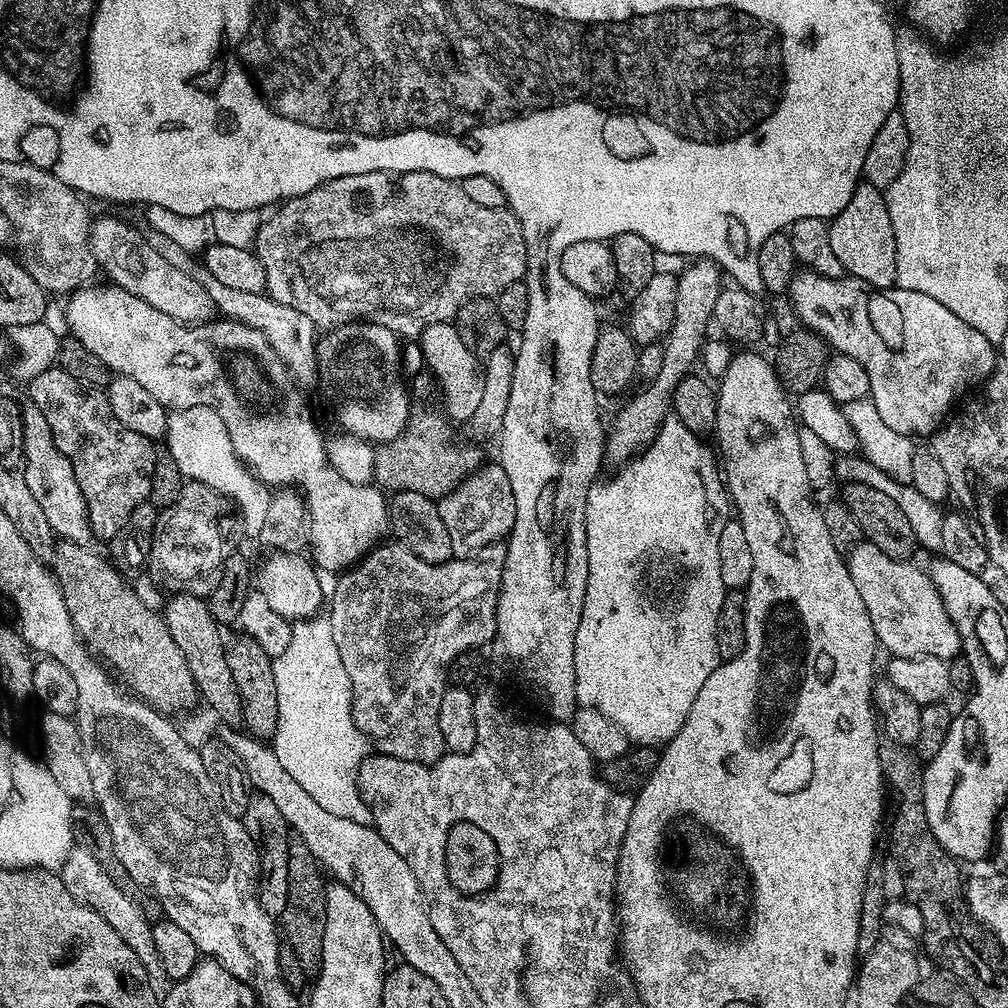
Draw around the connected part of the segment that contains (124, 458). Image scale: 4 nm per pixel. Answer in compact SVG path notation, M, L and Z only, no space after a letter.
M59 366L47 368L32 380L27 381L27 399L34 401L38 410L46 414L46 423L50 425L50 434L54 434L54 446L70 458L74 466L74 474L78 486L88 503L88 518L91 531L97 532L104 540L115 541L120 535L122 526L126 526L126 518L134 514L139 504L145 503L150 494L150 482L156 469L156 448L153 441L134 430L127 429L111 412L110 402L103 391L70 378L66 370Z

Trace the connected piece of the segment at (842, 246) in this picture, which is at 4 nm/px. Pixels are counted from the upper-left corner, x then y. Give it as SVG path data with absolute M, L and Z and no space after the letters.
M867 182L857 183L854 194L850 194L850 202L832 217L828 233L830 247L835 256L844 261L847 275L857 276L875 289L896 287L896 239L894 226L890 226L890 210L881 189Z

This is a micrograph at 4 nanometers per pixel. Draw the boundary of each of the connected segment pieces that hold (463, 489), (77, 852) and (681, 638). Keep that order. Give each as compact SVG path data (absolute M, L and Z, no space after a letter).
M499 462L478 468L465 475L451 492L439 497L436 504L442 526L446 526L446 534L450 534L450 546L456 558L472 558L483 553L489 544L503 541L514 526L514 490L510 490L510 478L506 478L506 470L502 470Z
M79 846L73 847L66 862L58 870L60 881L64 883L66 890L70 890L72 897L79 904L87 904L99 916L106 918L114 934L118 934L118 938L122 938L122 942L126 942L126 946L130 946L130 950L138 954L138 962L146 970L148 981L154 991L158 994L167 993L170 981L166 970L162 970L162 958L158 958L158 949L154 946L152 924L140 913L139 906L131 900L133 897L120 889L117 877L112 877L112 874L109 869L102 866L102 862L98 862L98 858L94 858L94 854L90 854L90 850Z
M676 415L664 419L660 433L639 457L619 469L609 484L601 483L588 491L588 505L584 515L586 526L586 550L588 551L588 585L582 606L582 618L578 622L578 634L574 638L574 678L576 679L576 702L581 709L592 708L617 724L636 746L663 746L672 740L686 722L698 690L706 686L706 678L714 674L718 663L718 614L722 610L725 587L722 582L722 566L718 566L718 538L722 538L722 526L730 518L730 497L718 467L717 457L707 448L705 441L696 436Z

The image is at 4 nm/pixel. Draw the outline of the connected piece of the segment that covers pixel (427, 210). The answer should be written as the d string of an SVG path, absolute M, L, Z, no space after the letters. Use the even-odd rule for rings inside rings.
M387 172L350 174L327 180L325 184L319 184L306 194L283 201L273 211L277 212L269 220L267 217L261 223L254 245L256 256L266 270L267 295L283 306L292 306L299 313L306 314L310 322L320 330L331 330L340 327L341 324L353 322L371 322L380 324L383 328L395 329L400 316L405 316L408 320L422 320L421 322L451 321L456 311L466 301L476 296L495 298L499 292L506 290L506 286L510 286L510 282L523 280L528 261L526 238L522 238L522 226L511 208L505 206L490 210L487 206L478 206L460 189L457 181L447 180L445 176L433 172L401 172L393 179L396 180L393 184L388 180L391 179ZM320 280L324 280L324 308L320 308Z

